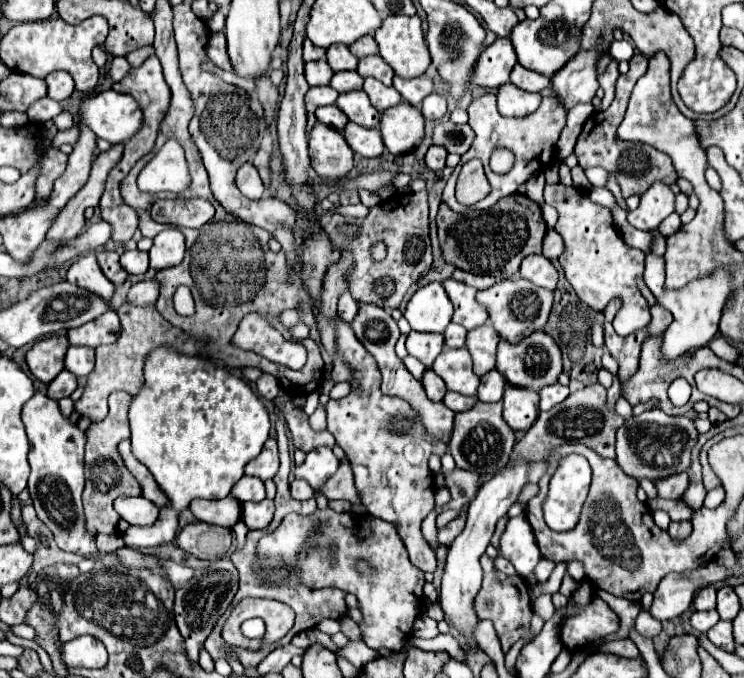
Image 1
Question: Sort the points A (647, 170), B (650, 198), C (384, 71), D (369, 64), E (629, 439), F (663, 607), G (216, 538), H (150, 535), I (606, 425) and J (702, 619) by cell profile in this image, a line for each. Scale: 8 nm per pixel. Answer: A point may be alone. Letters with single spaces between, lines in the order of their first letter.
A
B
C D
E
F
G
H
I
J

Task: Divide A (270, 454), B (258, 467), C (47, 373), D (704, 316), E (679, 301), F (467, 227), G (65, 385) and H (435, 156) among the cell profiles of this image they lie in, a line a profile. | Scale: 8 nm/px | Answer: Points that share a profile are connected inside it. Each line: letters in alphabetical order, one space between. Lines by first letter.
A B
C
D E
F
G
H

